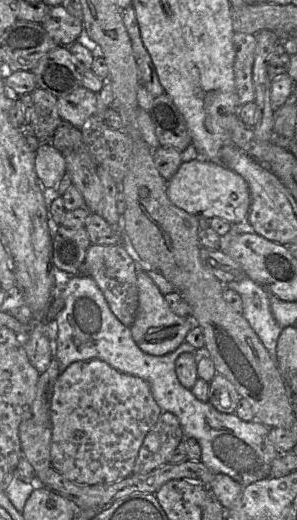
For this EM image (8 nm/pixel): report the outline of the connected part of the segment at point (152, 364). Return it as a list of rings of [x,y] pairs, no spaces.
[[[85,273],[70,276],[67,279],[66,287],[63,291],[63,299],[64,307],[55,318],[57,337],[54,343],[54,357],[59,362],[60,373],[76,361],[97,358],[122,373],[139,377],[149,384],[153,398],[160,409],[163,412],[171,412],[177,416],[185,438],[192,437],[197,440],[201,448],[200,461],[214,473],[225,474],[243,487],[270,477],[272,462],[280,455],[269,440],[271,427],[257,420],[243,421],[235,413],[226,414],[219,412],[209,402],[198,400],[190,389],[182,386],[177,378],[175,361],[179,355],[184,352],[190,352],[199,357],[201,351],[197,351],[192,345],[184,341],[177,349],[163,356],[154,356],[143,352],[135,343],[130,327],[123,325],[118,320],[94,279]]]

